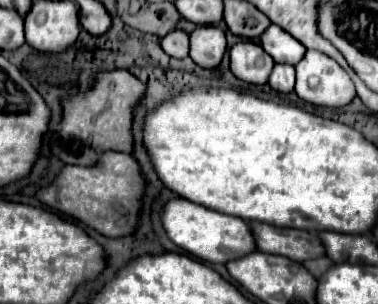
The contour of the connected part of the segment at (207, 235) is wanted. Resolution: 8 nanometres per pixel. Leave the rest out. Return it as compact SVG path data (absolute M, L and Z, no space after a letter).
M170 200L164 208L164 228L174 244L184 248L186 252L198 256L204 262L210 264L228 264L232 260L238 260L242 256L248 256L256 252L256 240L250 230L250 224L242 218L220 214L214 210L208 210L200 204L194 204L190 200Z

